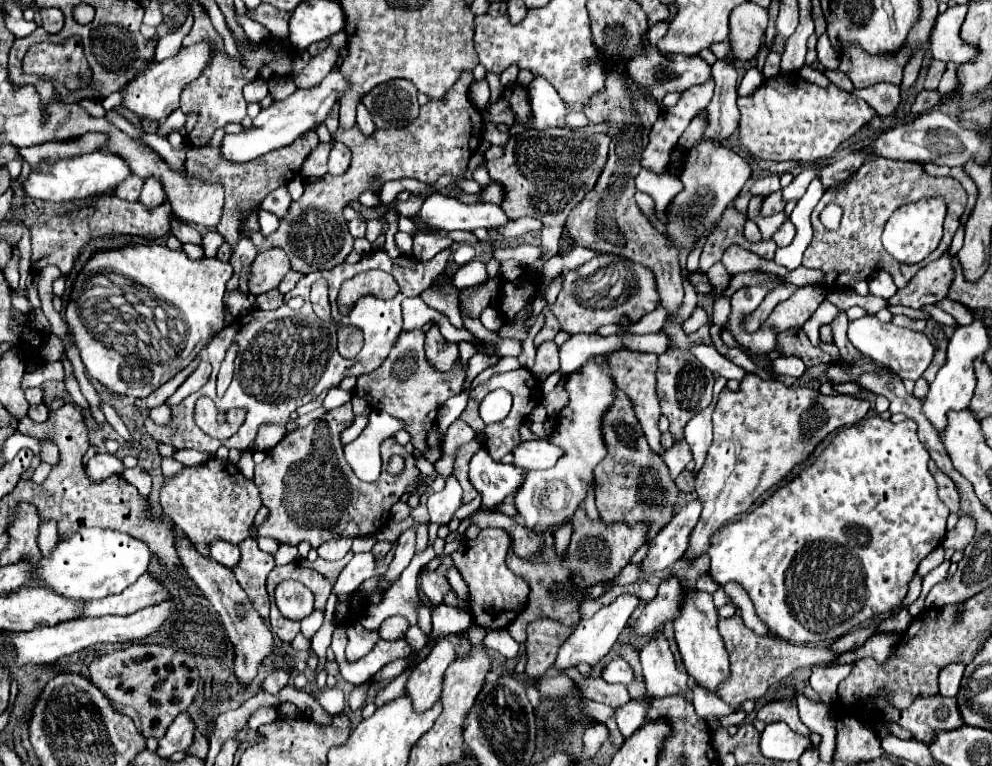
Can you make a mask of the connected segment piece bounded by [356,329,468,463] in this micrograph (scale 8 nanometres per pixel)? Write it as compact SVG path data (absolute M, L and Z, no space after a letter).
M416 329L404 333L396 341L394 351L390 351L390 355L386 357L380 369L358 377L356 395L366 399L374 409L404 419L408 423L406 431L410 431L412 435L412 445L420 449L430 463L436 463L442 457L442 443L436 431L436 423L428 419L428 413L439 409L448 397L462 391L462 385L466 381L466 371L468 365L464 365L460 359L456 359L450 371L438 371L424 353L424 333Z

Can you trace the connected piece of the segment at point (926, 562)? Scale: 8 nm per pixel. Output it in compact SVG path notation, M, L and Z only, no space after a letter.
M942 545L937 547L928 556L926 556L918 566L918 573L924 577L928 571L932 571L934 567L938 567L944 561L945 549Z

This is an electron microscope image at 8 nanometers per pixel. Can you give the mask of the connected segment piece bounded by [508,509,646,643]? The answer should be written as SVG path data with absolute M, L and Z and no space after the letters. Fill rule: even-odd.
M584 509L576 511L574 515L574 531L572 531L572 541L568 547L568 559L560 561L554 555L552 543L554 537L552 535L544 535L546 539L546 549L542 551L542 555L534 561L524 561L520 557L514 555L514 551L510 549L508 555L508 567L520 575L524 581L528 581L530 585L530 595L528 595L528 607L524 613L520 613L508 627L508 633L518 641L524 643L526 641L526 625L530 621L536 621L538 617L548 617L548 619L556 619L564 625L576 625L580 621L580 613L578 613L578 601L570 599L570 591L574 589L586 589L588 585L596 585L600 581L612 581L618 571L630 561L632 553L644 545L644 535L646 535L646 527L628 527L628 525L616 525L616 527L604 527L604 523L596 521L588 521ZM552 583L560 583L560 601L552 599L550 595L550 585Z

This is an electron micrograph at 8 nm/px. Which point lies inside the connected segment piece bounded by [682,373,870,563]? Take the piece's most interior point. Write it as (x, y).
(761, 433)

